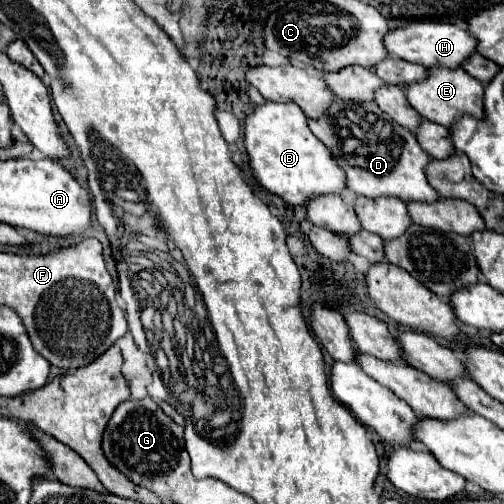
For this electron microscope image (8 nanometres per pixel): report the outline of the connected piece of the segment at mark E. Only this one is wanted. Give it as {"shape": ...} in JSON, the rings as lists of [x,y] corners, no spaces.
{"shape":[[[430,68],[428,78],[416,84],[408,84],[404,88],[408,102],[416,112],[420,112],[422,118],[442,124],[446,128],[452,128],[452,120],[458,120],[460,116],[484,116],[484,84],[480,84],[476,78],[468,76],[464,70],[448,70],[448,68]]]}

